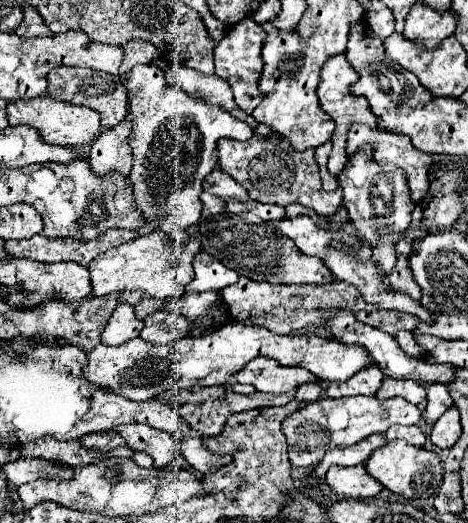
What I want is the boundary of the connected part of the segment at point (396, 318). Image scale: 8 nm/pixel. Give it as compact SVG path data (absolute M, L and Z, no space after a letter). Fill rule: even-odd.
M378 309L378 311L372 311L372 313L366 313L366 317L358 315L356 317L372 327L378 327L390 335L394 335L396 331L400 329L406 329L406 331L412 331L414 325L418 323L418 319L414 319L414 315L406 315L402 311L386 311L386 309Z

